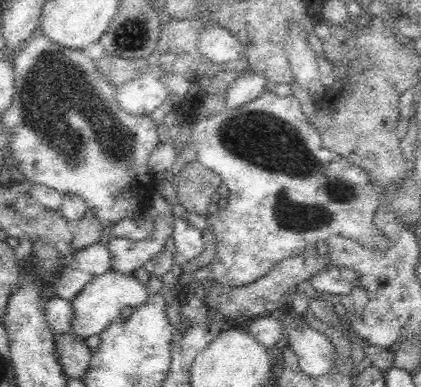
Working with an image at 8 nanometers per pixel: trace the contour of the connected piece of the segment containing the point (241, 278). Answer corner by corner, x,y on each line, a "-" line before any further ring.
267,88
260,96
247,102
244,106
228,109
223,108
212,115
206,115
202,120
197,120
196,118
196,120
190,124
190,127
192,127
191,140
196,143
196,160
215,173
218,173
218,175
221,176
221,182
226,184
229,190
226,208
219,210
212,216
207,216
206,226
213,228
216,235
216,254
214,254
214,258
212,258
212,261
207,266
200,267
194,272
194,279
198,280
198,283
204,284
207,280
212,279
226,287
226,290
238,289
246,284
262,279
266,274
269,274
278,263
286,261
286,258
303,254
305,249
312,245
315,246
319,241
327,241
331,234
354,240
362,246
368,246
369,248
380,248
384,250
384,248
388,246
386,236
383,235
383,232
375,223
375,214
377,208
382,203
382,192
384,192
385,188
382,187
378,181
372,183
368,171
360,166
354,165
354,162
350,161
350,159
340,156
340,154
328,150
322,145
322,139
320,138
318,129
311,121
306,119
298,99
293,95
293,91

